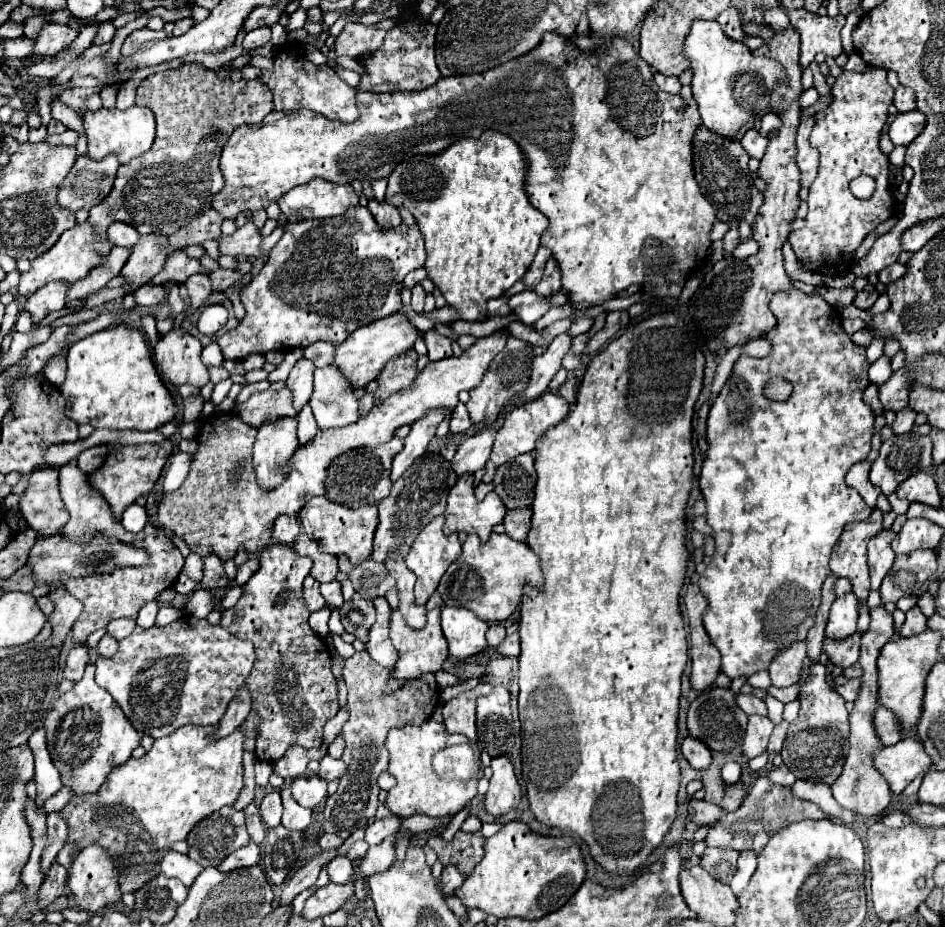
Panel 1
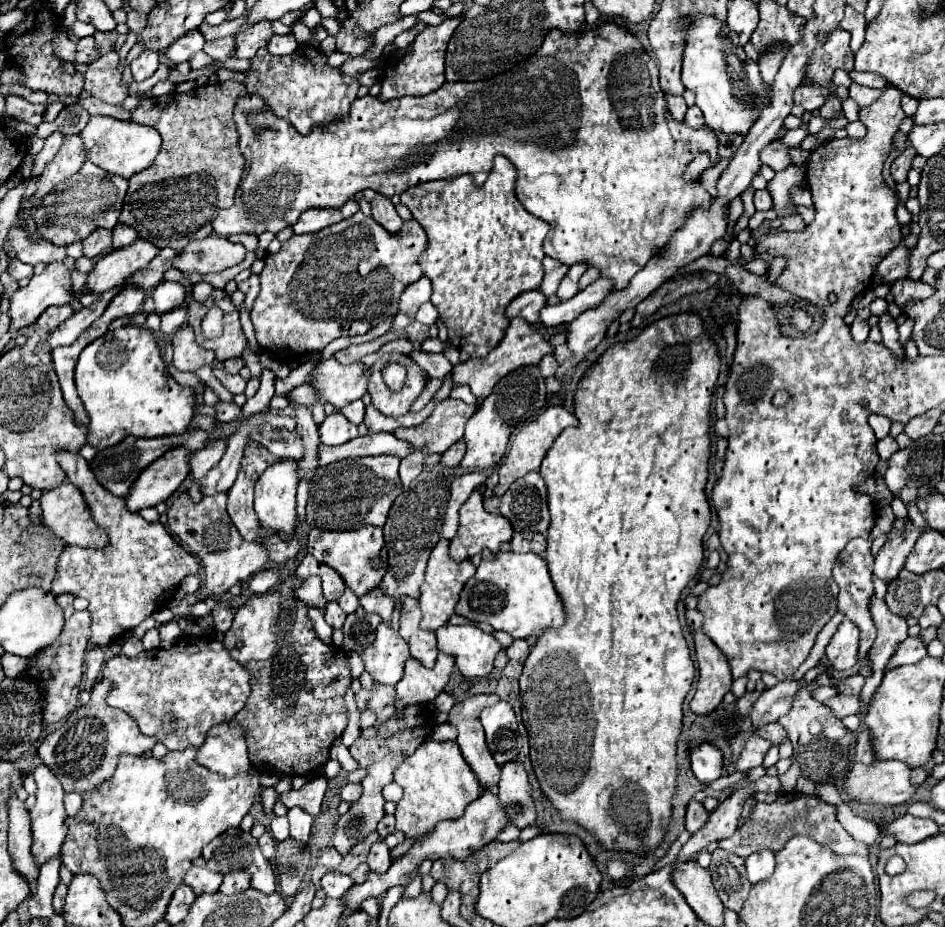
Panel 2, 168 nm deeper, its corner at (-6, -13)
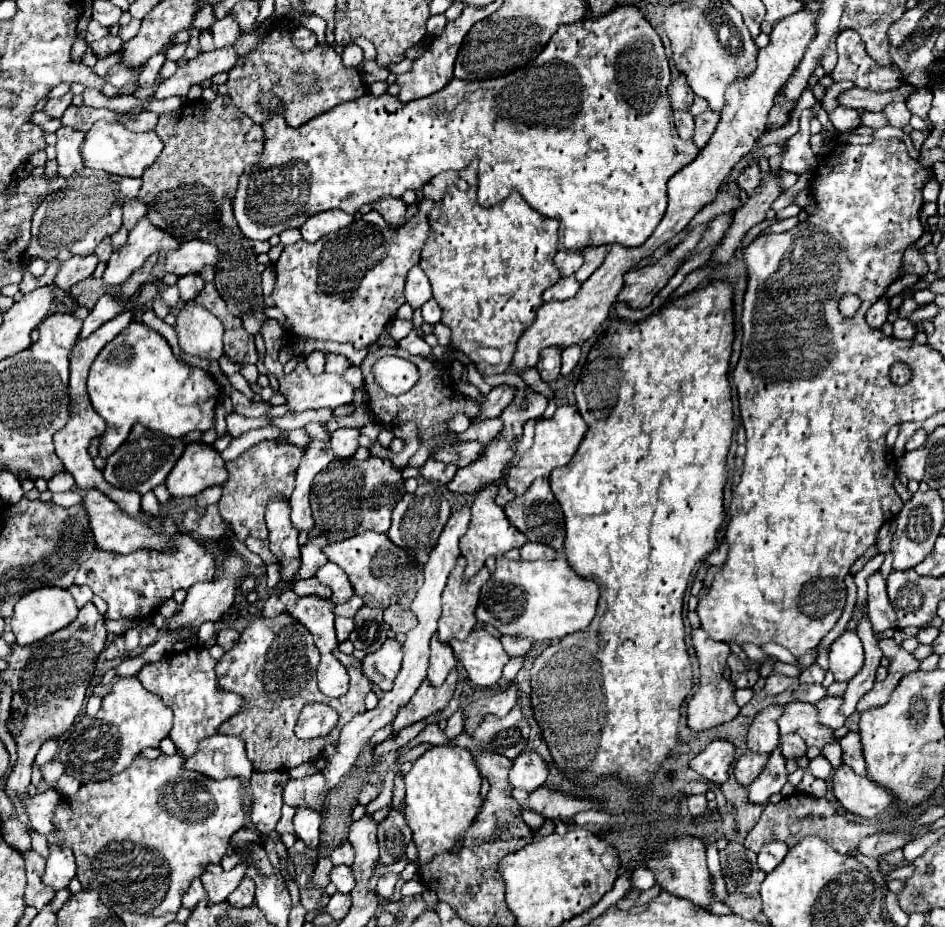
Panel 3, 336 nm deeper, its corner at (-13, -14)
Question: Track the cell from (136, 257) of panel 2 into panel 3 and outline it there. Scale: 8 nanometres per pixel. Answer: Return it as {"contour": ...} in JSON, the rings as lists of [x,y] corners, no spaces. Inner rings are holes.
{"contour":[[[142,218],[134,226],[134,230],[130,230],[128,242],[124,244],[124,248],[116,250],[110,256],[102,280],[110,286],[122,284],[132,276],[132,272],[140,270],[152,254],[176,250],[178,246],[180,242],[174,240],[174,236],[160,232],[156,226],[148,222],[148,218]]]}

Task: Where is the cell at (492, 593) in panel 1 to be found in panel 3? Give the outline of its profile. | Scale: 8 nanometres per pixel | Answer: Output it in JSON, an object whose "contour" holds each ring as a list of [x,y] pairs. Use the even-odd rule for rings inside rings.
{"contour":[[[496,558],[496,570],[480,590],[476,618],[492,624],[500,634],[530,640],[558,640],[576,630],[584,630],[598,604],[598,586],[592,580],[576,576],[566,558],[554,560],[508,560]]]}

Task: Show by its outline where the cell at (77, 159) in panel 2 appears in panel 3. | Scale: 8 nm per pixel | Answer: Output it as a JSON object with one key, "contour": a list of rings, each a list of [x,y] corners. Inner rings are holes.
{"contour":[[[58,128],[56,130],[58,142],[55,148],[58,152],[58,174],[62,178],[70,178],[74,172],[80,172],[84,168],[84,160],[80,156],[80,144],[84,140],[84,134],[72,128]]]}

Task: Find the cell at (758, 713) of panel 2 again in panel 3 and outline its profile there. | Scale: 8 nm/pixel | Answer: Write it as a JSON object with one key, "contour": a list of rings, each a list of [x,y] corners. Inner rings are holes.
{"contour":[[[780,704],[768,706],[756,714],[750,730],[748,730],[748,748],[754,752],[770,754],[778,746],[778,716],[782,714]]]}

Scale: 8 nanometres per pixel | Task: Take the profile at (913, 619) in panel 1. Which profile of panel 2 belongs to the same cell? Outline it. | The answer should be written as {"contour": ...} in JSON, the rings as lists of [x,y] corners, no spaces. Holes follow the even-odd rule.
{"contour":[[[907,637],[903,643],[899,643],[897,651],[893,653],[893,657],[889,659],[885,671],[891,671],[895,667],[901,667],[901,665],[907,665],[907,663],[917,663],[921,661],[923,657],[927,655],[927,649],[925,649],[925,643],[919,639],[919,637]]]}

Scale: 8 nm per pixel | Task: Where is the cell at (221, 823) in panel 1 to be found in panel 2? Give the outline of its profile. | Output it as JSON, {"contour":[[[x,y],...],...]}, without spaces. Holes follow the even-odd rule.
{"contour":[[[231,827],[227,833],[219,835],[213,839],[205,849],[203,849],[203,859],[207,861],[207,867],[219,873],[231,873],[231,871],[249,871],[251,873],[251,885],[257,887],[261,893],[275,893],[277,891],[277,881],[275,881],[275,867],[269,859],[263,857],[257,839],[251,833],[243,833],[241,829]]]}

